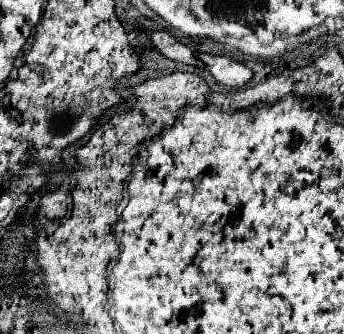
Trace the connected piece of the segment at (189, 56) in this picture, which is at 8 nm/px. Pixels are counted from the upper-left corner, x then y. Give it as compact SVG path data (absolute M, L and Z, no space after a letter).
M152 31L152 43L164 57L168 57L172 61L180 61L186 65L198 65L198 59L190 51L190 47L186 47L184 43L180 43L166 31Z

